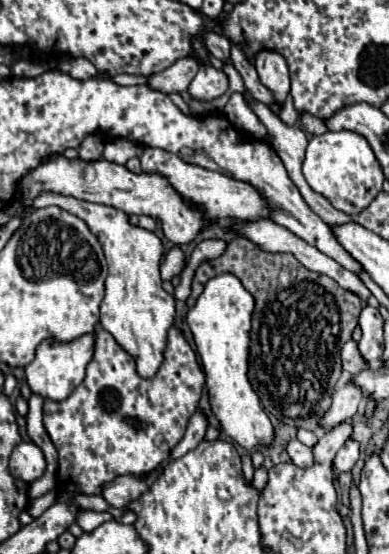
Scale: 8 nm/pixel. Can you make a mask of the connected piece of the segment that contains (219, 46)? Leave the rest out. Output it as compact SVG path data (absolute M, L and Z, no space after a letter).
M203 29L203 43L205 43L207 51L213 53L217 59L221 59L221 61L231 61L231 59L229 59L231 43L227 41L227 37L219 37L219 33L211 33L209 29Z

